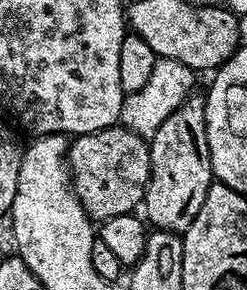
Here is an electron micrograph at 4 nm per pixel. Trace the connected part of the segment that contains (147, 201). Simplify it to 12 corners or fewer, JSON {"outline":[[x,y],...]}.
{"outline":[[204,98],[150,137],[143,213],[186,231],[214,181]]}

